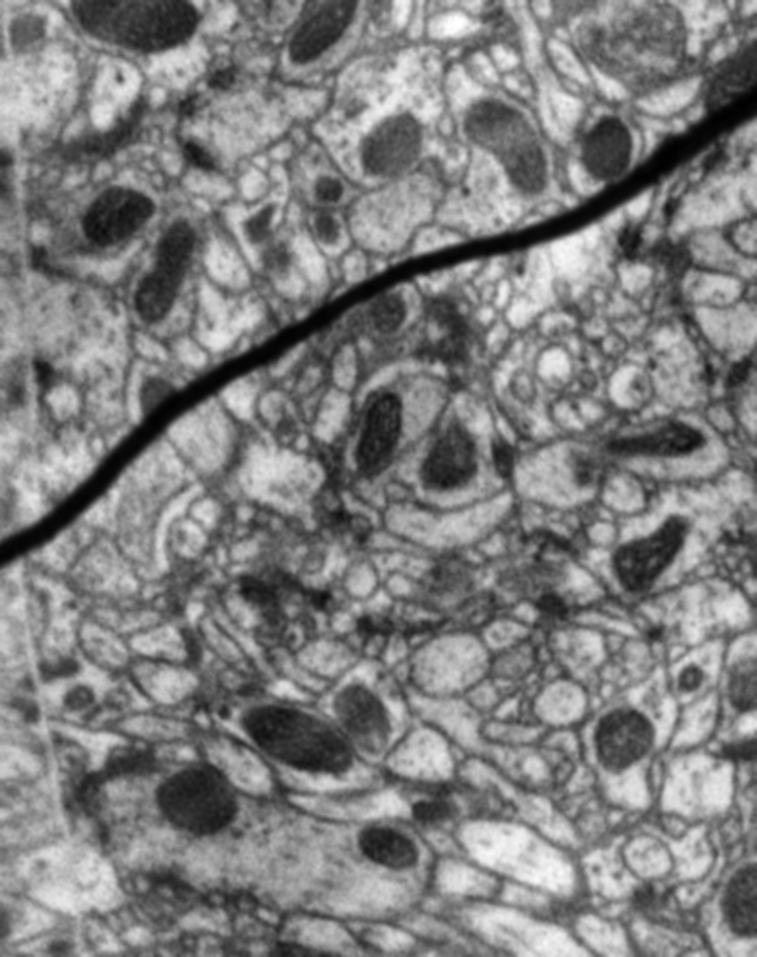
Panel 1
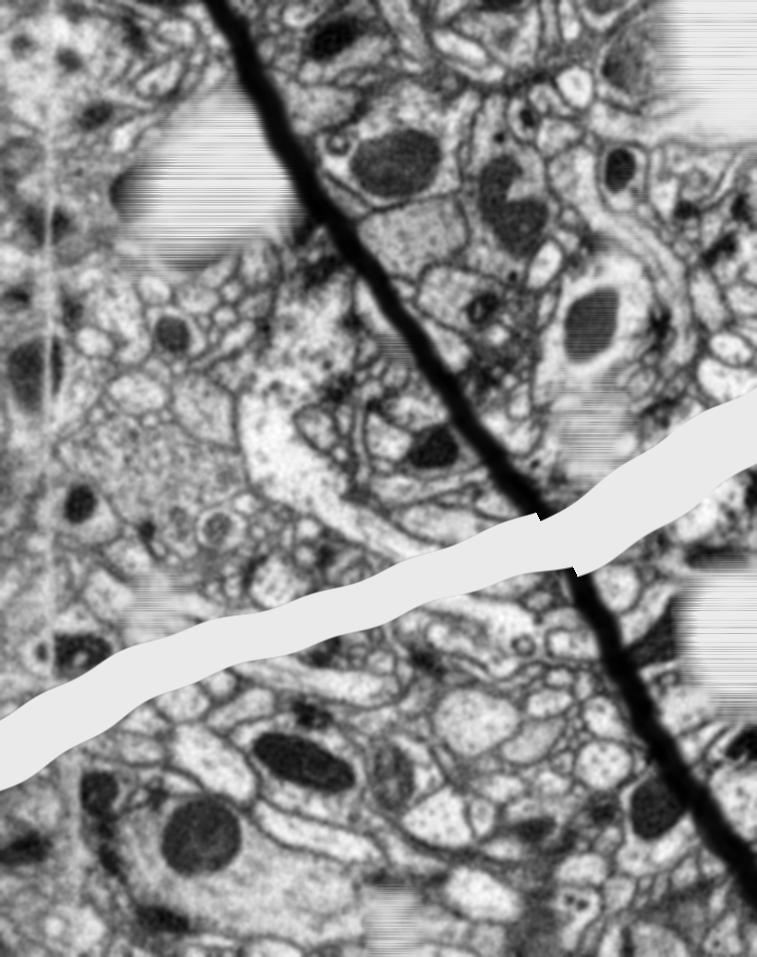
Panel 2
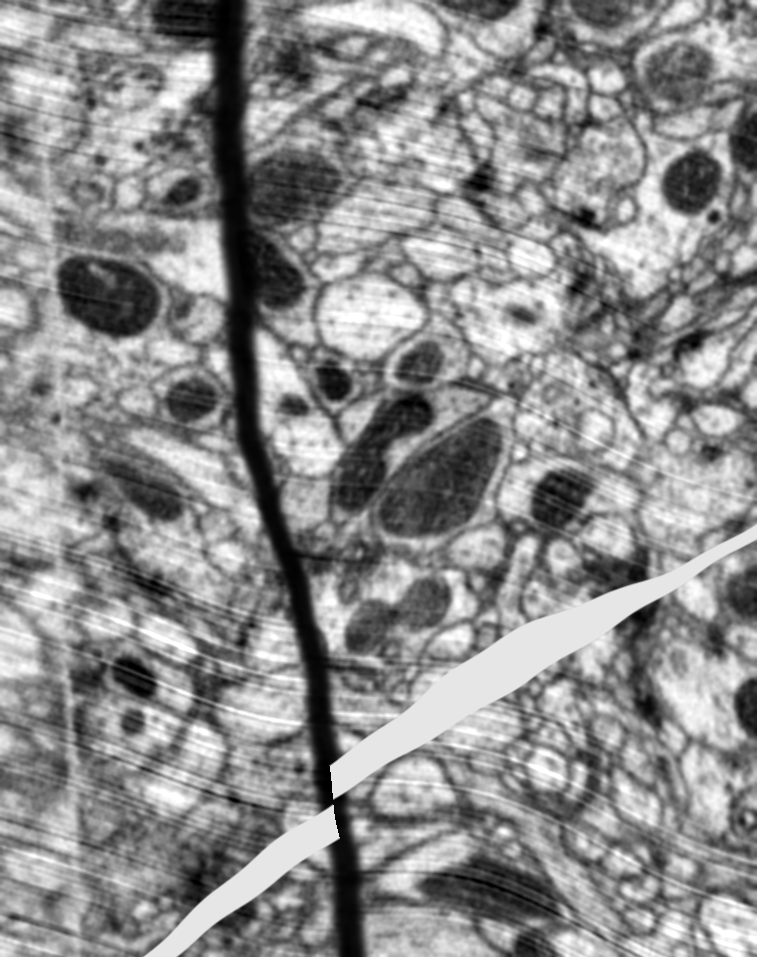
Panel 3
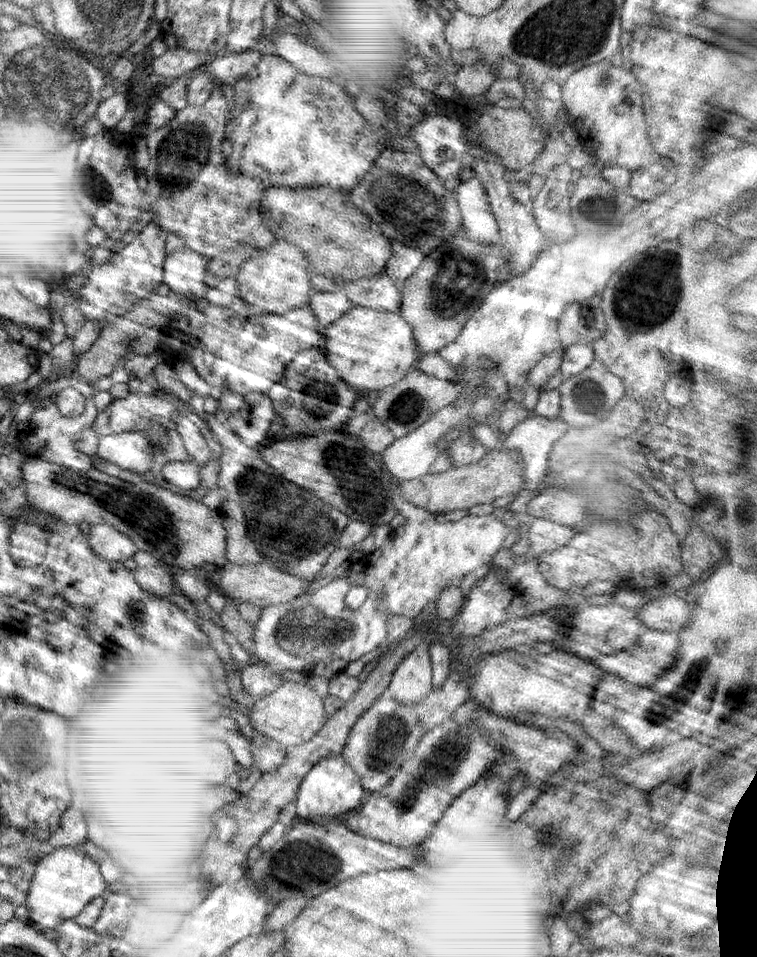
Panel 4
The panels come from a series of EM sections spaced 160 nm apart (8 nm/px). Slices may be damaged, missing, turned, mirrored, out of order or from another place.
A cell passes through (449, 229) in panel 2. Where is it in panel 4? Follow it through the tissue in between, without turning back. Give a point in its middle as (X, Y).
(336, 237)

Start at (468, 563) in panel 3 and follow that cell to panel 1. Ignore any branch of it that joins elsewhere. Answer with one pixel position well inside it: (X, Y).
(447, 531)

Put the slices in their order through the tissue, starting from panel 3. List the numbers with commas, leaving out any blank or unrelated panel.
3, 4, 1, 2

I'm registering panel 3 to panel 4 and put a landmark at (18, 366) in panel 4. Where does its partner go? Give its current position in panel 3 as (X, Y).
(700, 362)

